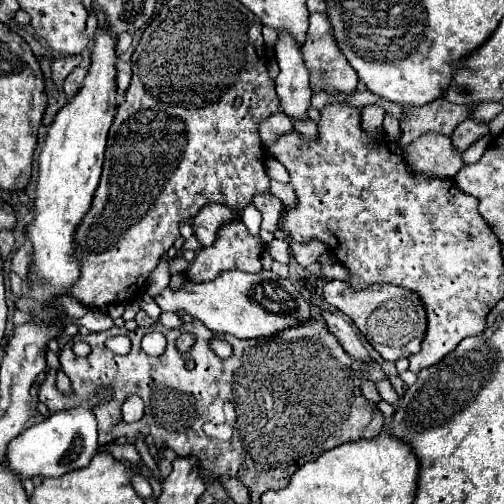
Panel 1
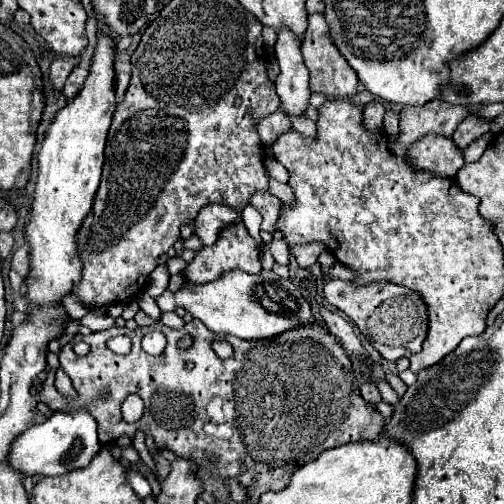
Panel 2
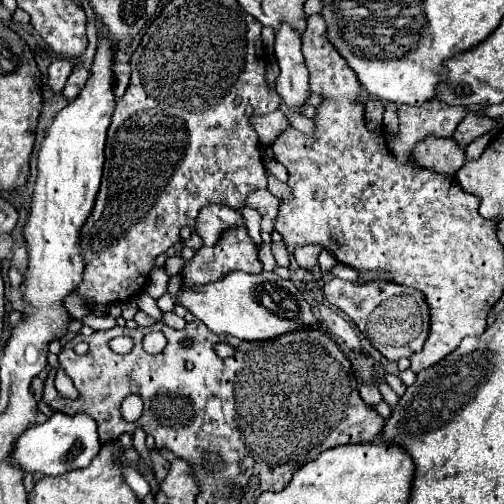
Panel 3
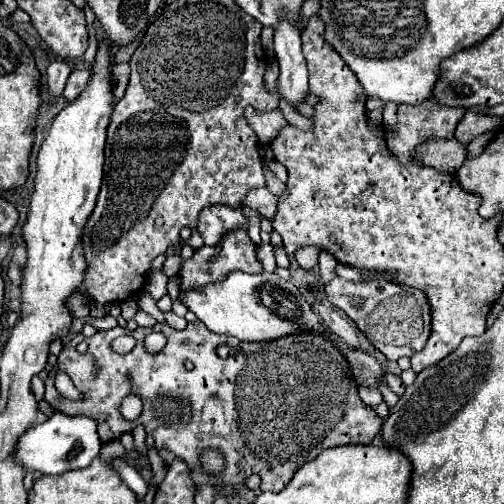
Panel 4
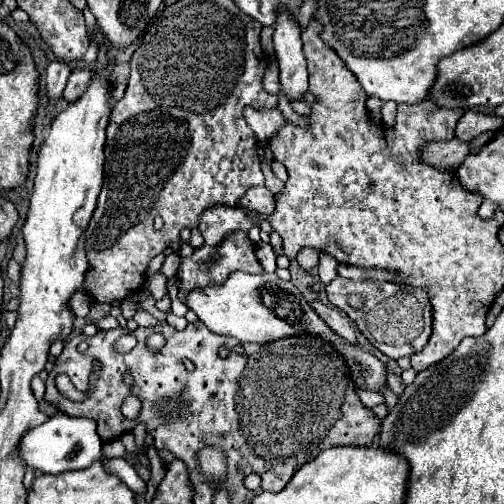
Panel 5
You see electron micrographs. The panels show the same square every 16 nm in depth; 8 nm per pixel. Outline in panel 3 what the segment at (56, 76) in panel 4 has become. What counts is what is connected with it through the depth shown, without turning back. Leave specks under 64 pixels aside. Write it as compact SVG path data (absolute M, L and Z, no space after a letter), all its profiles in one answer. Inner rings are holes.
M54 60L48 68L48 86L54 94L62 94L64 84L74 68L74 60Z

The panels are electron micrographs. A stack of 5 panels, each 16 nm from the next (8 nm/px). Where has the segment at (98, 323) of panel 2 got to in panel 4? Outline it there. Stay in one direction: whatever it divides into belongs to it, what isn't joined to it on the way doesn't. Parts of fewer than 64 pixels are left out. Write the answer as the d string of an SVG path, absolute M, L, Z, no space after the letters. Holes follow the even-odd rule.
M104 316L104 318L86 318L88 324L94 324L98 330L110 330L110 328L116 328L118 322L114 316Z

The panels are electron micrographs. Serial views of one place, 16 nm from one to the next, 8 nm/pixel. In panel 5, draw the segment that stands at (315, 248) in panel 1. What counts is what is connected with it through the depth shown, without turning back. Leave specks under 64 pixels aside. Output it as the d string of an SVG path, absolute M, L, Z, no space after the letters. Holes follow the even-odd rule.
M304 250L304 252L300 252L300 256L298 256L296 260L298 260L298 264L300 264L306 272L310 272L312 268L316 268L316 266L318 266L318 252Z

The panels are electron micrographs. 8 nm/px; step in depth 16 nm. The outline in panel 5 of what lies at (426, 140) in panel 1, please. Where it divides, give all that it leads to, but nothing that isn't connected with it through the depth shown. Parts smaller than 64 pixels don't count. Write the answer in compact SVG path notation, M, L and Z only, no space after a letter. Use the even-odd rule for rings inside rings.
M458 138L448 142L432 142L422 150L424 162L436 166L438 170L456 170L460 166L460 160L468 156L472 142L462 142Z

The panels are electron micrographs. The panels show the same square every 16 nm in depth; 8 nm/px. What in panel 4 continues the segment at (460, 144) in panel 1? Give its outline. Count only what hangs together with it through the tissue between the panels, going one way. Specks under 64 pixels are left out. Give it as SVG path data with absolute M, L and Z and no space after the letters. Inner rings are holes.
M468 110L464 114L464 118L458 122L456 138L460 142L468 144L478 134L484 134L484 132L490 132L490 130L498 130L500 126L502 126L502 118L496 118L496 116L490 116L490 114L484 114L484 112Z

